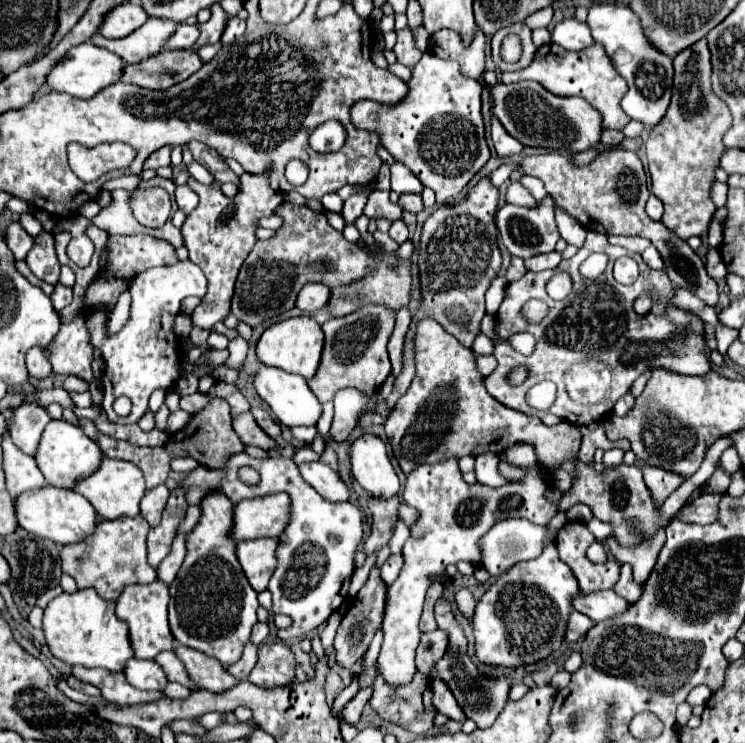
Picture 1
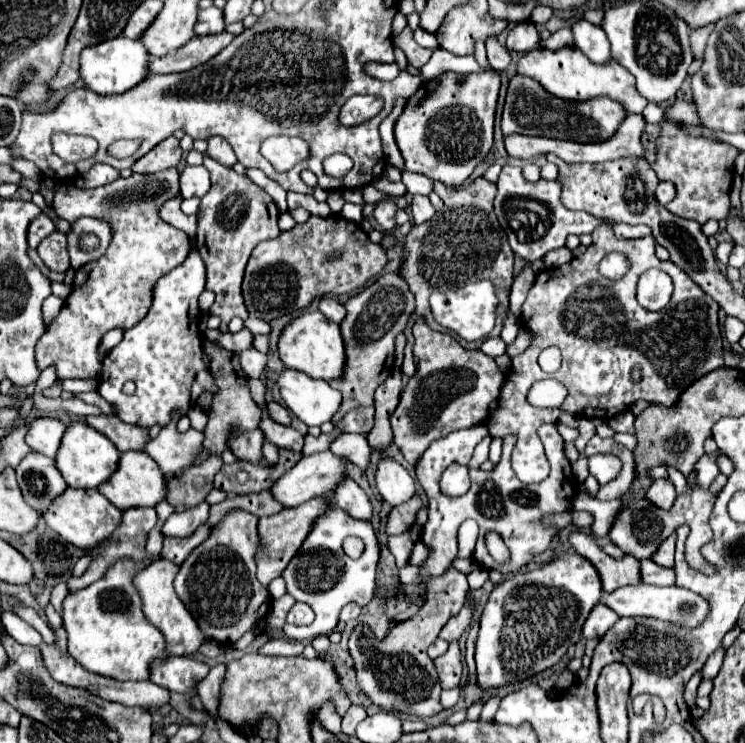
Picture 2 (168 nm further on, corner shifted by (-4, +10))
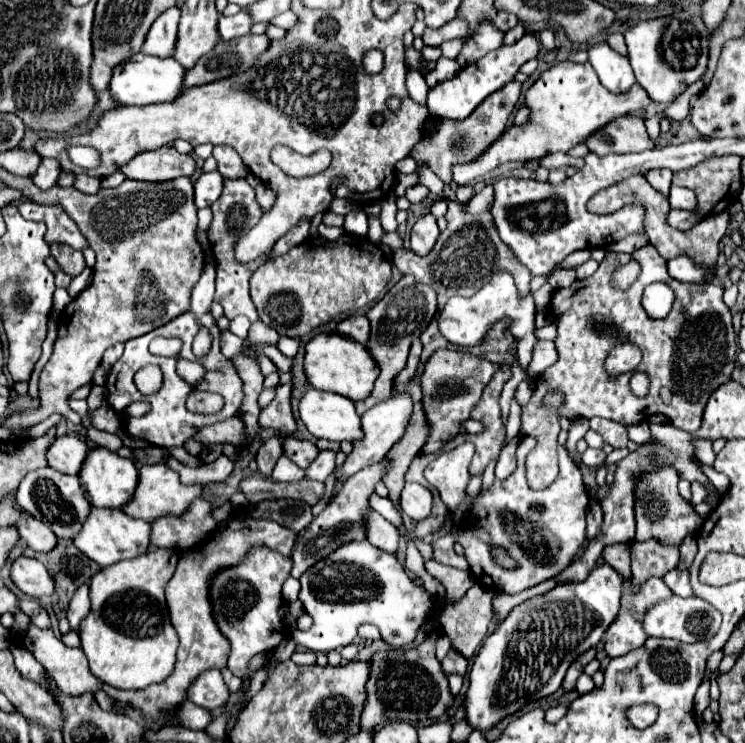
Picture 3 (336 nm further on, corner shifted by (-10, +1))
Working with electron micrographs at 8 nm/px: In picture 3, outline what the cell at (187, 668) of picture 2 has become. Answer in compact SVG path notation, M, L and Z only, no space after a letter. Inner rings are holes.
M206 670L192 682L188 690L188 700L208 710L216 710L224 706L228 698L230 698L230 690L222 680L220 670Z

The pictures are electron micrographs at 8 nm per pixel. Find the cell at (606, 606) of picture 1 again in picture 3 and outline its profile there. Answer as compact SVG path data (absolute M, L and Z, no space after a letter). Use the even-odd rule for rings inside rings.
M672 596L668 600L658 602L654 608L650 608L644 618L644 630L648 636L660 636L660 638L674 638L680 642L702 642L702 640L710 640L722 622L722 614L706 600L702 598L680 598L680 596Z

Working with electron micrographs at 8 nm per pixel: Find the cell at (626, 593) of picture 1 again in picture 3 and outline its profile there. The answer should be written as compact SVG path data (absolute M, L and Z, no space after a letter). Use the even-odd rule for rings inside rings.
M672 570L672 572L668 572L662 580L664 580L666 586L668 586L674 594L678 594L678 596L688 598L688 596L694 594L694 592L692 592L692 586L690 586L690 572L688 572L688 570Z

